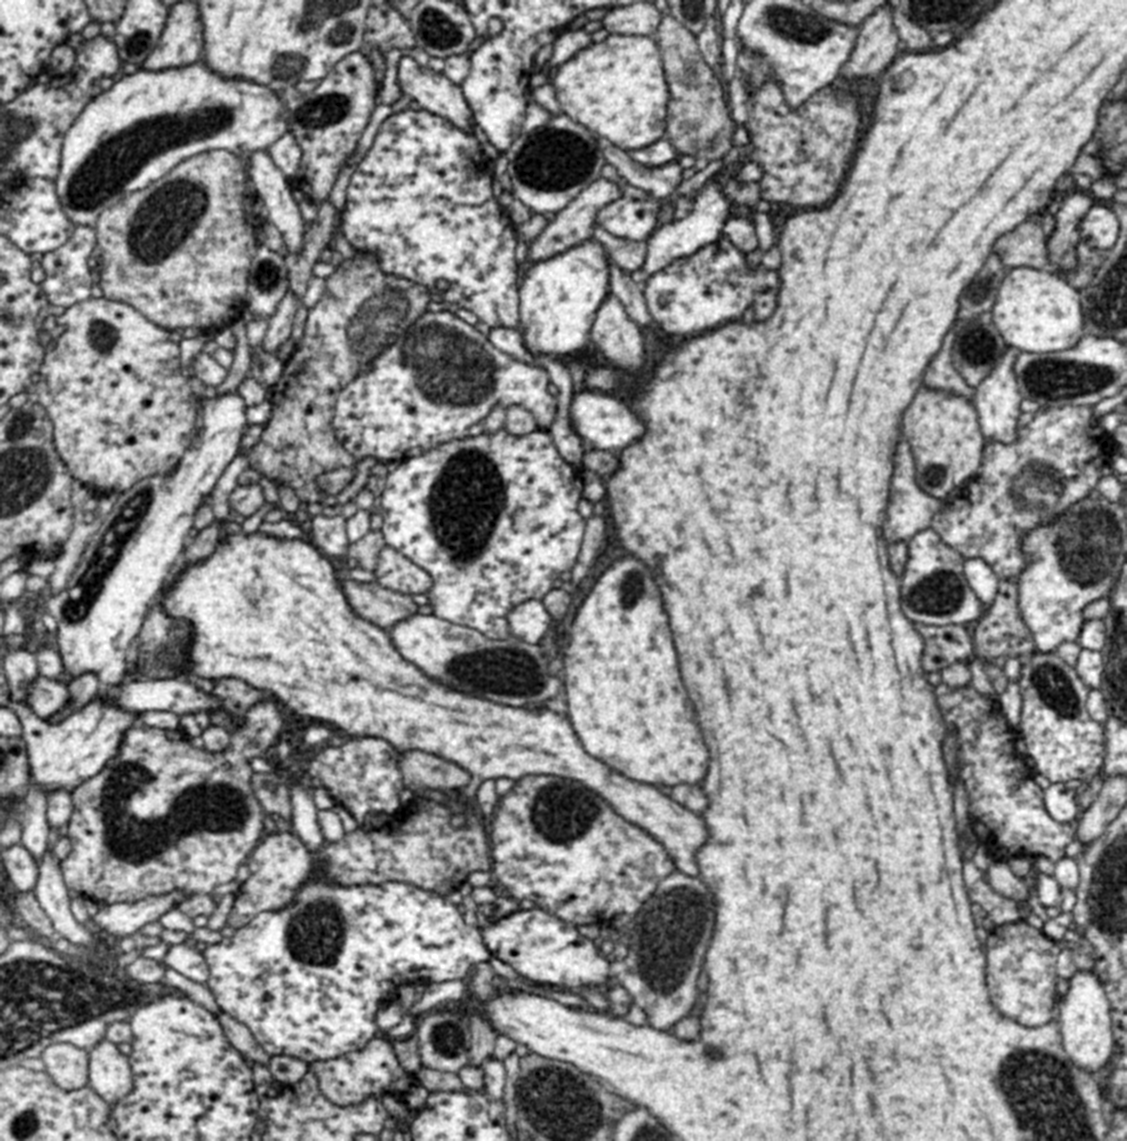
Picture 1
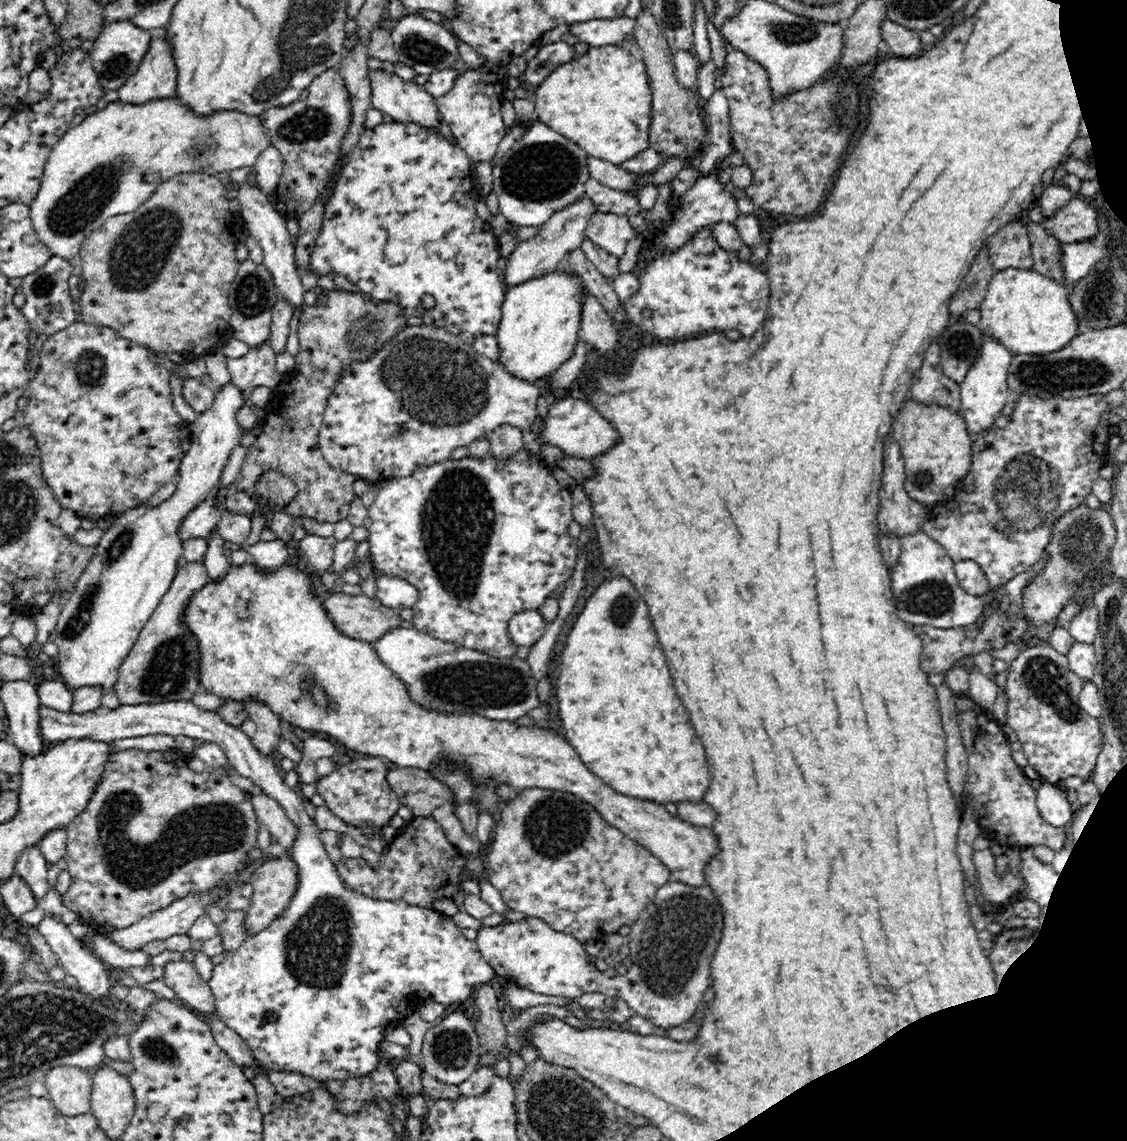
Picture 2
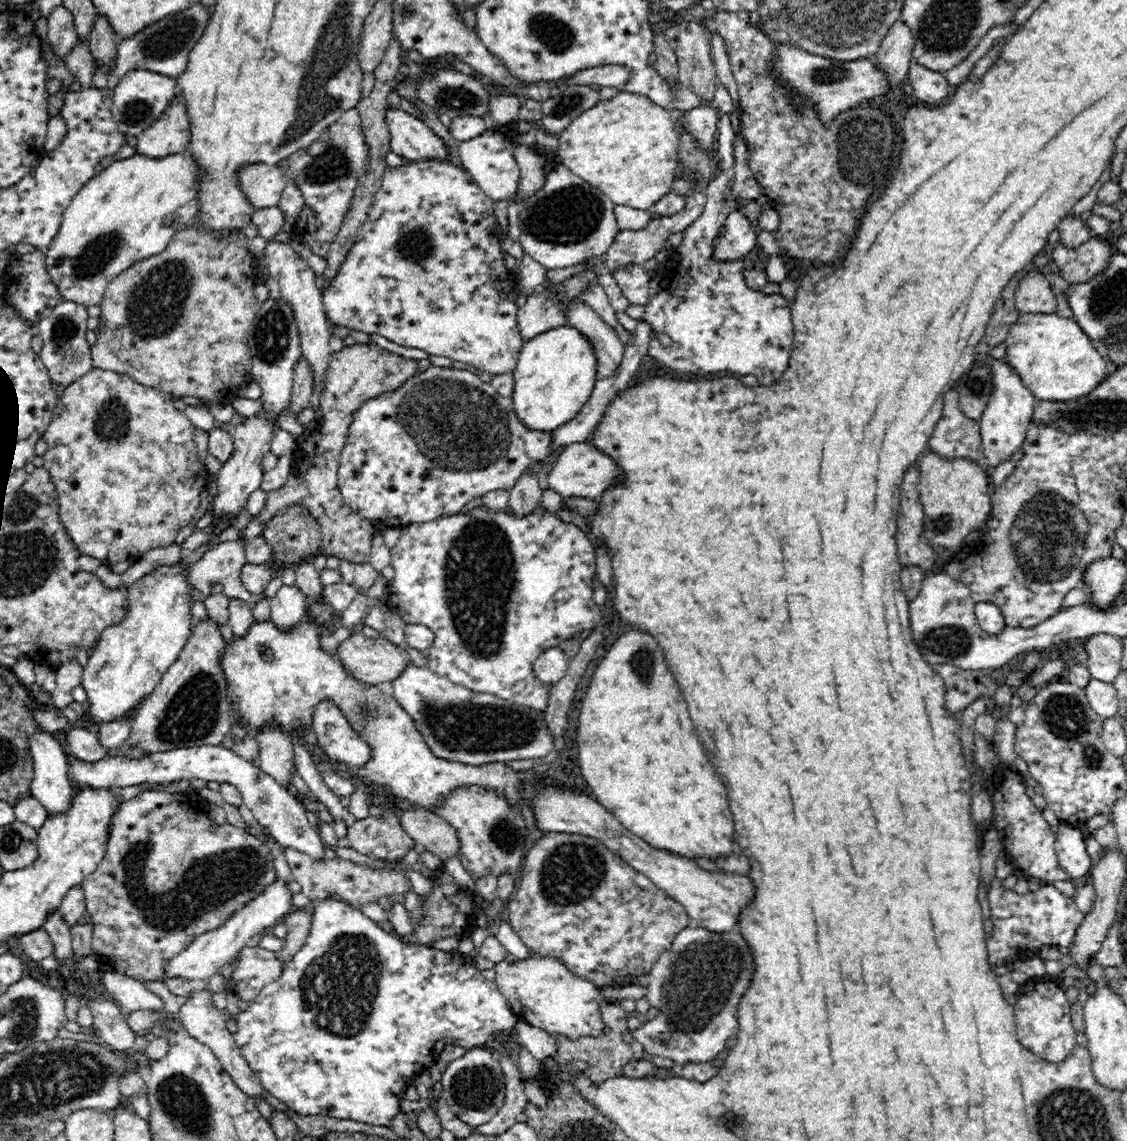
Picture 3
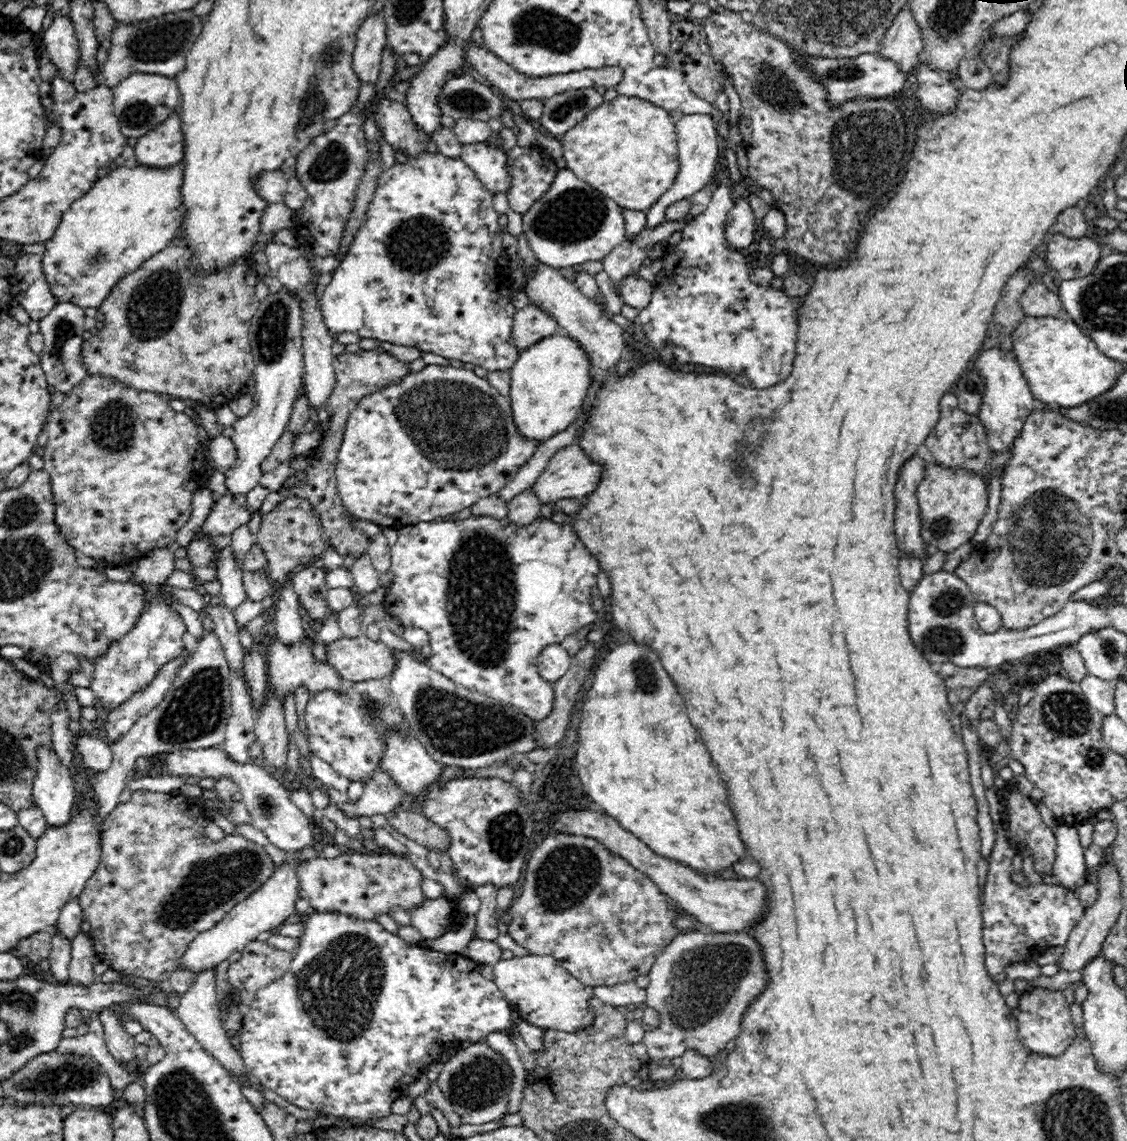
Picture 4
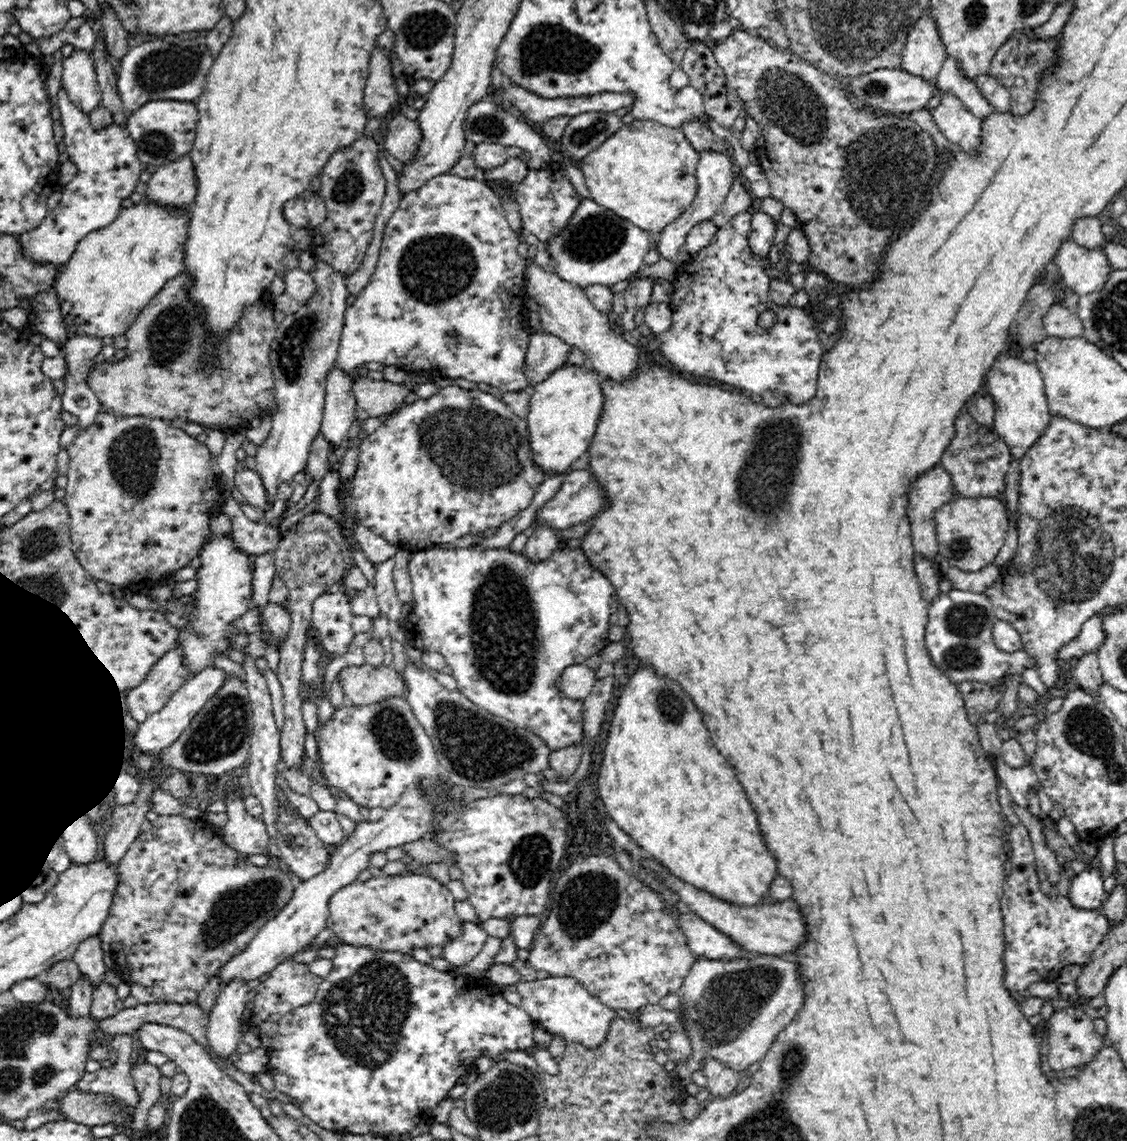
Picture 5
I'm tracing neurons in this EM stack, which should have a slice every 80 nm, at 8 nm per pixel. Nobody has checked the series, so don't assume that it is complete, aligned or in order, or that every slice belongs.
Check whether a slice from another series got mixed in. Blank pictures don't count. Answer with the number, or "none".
none

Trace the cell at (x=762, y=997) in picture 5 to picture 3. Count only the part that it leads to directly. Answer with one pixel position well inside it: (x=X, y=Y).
(x=697, y=985)

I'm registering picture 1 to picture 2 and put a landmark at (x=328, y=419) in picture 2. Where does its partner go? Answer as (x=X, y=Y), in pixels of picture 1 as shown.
(x=341, y=402)

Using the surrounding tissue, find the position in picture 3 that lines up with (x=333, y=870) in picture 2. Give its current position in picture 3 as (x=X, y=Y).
(x=355, y=914)

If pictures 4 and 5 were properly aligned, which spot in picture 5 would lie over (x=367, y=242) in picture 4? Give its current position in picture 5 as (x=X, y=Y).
(x=385, y=266)

